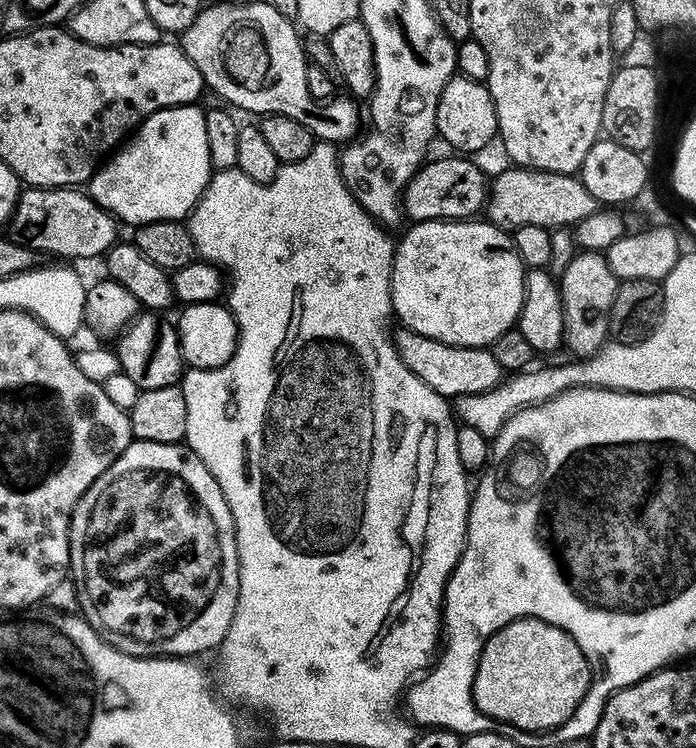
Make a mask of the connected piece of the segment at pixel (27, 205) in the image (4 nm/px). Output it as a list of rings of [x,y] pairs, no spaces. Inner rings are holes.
[[[25,187],[16,199],[10,217],[11,239],[27,245],[36,254],[49,252],[52,256],[65,256],[65,261],[88,260],[91,256],[103,257],[117,243],[118,221],[98,202],[94,202],[87,191],[79,187],[33,188]]]

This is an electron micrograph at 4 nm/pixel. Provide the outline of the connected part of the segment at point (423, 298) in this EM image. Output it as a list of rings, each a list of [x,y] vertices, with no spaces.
[[[480,218],[467,220],[422,220],[411,225],[412,229],[405,234],[395,245],[392,253],[392,310],[395,319],[400,319],[405,329],[417,332],[426,338],[434,338],[438,342],[446,342],[454,346],[466,346],[467,348],[488,348],[492,346],[500,335],[517,327],[524,301],[524,277],[526,269],[520,255],[516,252],[516,246],[512,242],[511,235],[505,229],[495,228],[491,222],[485,222]]]

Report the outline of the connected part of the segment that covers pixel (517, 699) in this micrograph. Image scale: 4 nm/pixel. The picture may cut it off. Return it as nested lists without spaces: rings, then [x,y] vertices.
[[[531,618],[512,620],[505,628],[498,630],[489,640],[484,642],[484,649],[480,651],[480,661],[474,678],[474,686],[472,687],[472,700],[478,706],[478,710],[482,710],[482,714],[486,714],[494,722],[509,724],[515,728],[522,729],[523,732],[552,732],[557,730],[556,728],[562,727],[572,715],[577,715],[580,703],[584,700],[584,695],[592,687],[593,675],[591,664],[584,656],[584,652],[578,646],[576,639],[569,632],[545,620],[533,620]]]

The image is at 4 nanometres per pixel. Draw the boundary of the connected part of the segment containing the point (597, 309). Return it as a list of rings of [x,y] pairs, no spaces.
[[[582,250],[571,260],[564,275],[559,277],[558,283],[560,285],[560,297],[563,300],[565,347],[569,348],[572,352],[571,355],[574,355],[575,357],[590,357],[594,353],[600,351],[607,341],[609,335],[609,310],[612,308],[614,294],[617,292],[617,286],[620,283],[619,279],[610,269],[603,253],[585,252]]]

